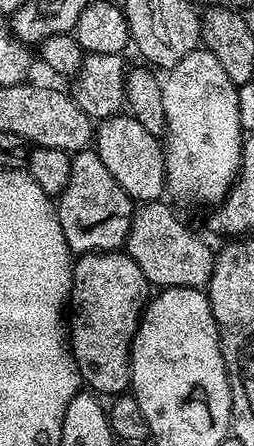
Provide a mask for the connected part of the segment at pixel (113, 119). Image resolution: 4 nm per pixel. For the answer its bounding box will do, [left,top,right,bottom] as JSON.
[93,114,165,202]

